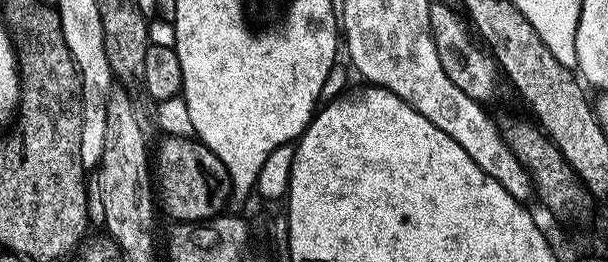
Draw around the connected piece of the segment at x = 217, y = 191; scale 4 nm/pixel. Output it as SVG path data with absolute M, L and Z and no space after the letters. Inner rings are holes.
M168 136L161 140L159 152L157 148L153 156L153 172L157 177L157 200L162 211L164 208L172 216L172 221L180 224L202 224L204 220L214 220L216 216L224 215L228 211L227 203L233 200L231 175L225 162L221 162L221 158L217 158L217 154L199 143L198 139Z

